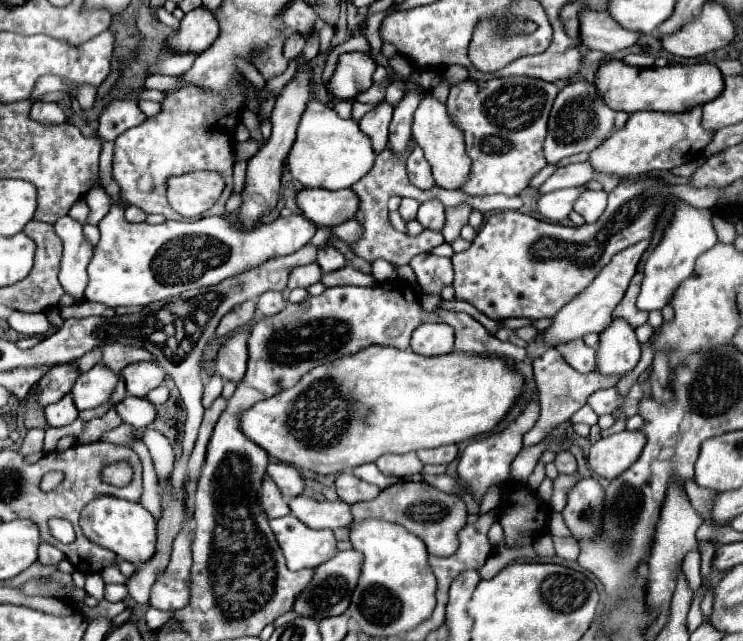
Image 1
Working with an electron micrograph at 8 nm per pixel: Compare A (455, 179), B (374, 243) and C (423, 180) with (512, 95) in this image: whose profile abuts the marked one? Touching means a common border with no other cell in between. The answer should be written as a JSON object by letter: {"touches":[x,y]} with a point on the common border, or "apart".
{"A":{"touches":[464,143]},"B":{"touches":[488,194]},"C":"apart"}

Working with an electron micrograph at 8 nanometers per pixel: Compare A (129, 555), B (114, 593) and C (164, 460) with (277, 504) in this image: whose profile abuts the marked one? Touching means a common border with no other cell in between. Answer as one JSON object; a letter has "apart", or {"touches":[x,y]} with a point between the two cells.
{"A":"apart","B":"apart","C":"apart"}

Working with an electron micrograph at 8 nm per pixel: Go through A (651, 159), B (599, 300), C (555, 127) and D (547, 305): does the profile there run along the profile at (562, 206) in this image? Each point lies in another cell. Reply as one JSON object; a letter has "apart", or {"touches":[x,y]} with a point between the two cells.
{"A":"apart","B":"apart","C":"apart","D":{"touches":[550,220]}}

